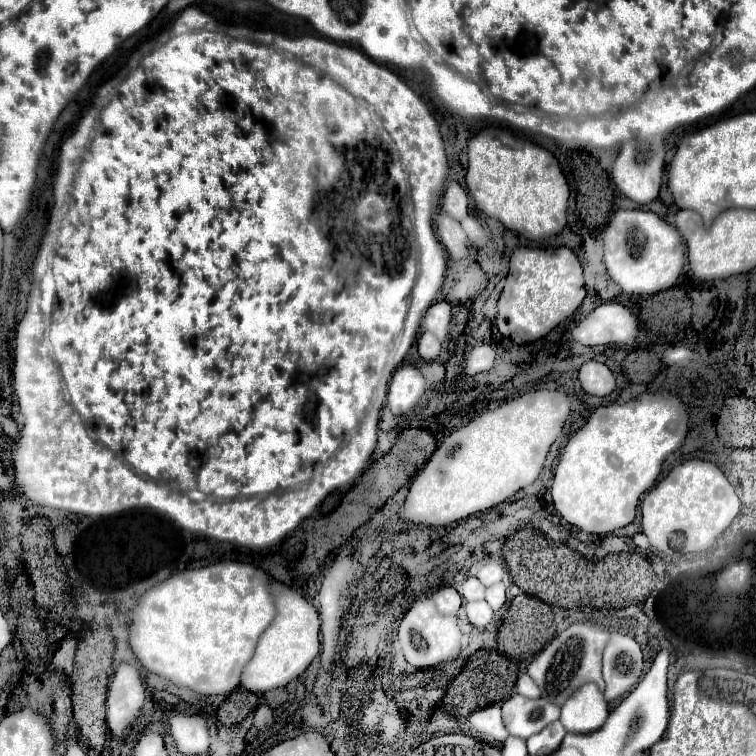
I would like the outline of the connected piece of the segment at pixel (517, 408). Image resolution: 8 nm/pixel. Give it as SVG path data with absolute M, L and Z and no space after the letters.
M528 391L516 399L502 403L494 411L484 411L482 415L474 417L468 425L450 433L432 453L424 469L416 473L410 481L408 495L400 505L400 519L406 523L422 525L422 527L448 527L468 515L486 511L496 507L498 503L514 499L514 495L536 481L546 461L550 445L556 441L558 433L564 427L564 421L570 415L570 403L564 393L558 391Z

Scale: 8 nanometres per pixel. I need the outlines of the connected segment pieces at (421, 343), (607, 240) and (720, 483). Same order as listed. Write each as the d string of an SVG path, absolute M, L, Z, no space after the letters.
M424 331L418 339L418 353L424 361L434 361L440 355L440 341L432 333Z
M616 211L604 229L604 263L624 293L654 295L674 287L686 263L686 243L676 227L652 211Z
M688 459L676 465L652 491L646 493L640 511L642 531L650 539L652 547L664 553L672 553L668 539L672 533L682 531L686 537L690 537L684 551L698 553L710 549L716 539L730 527L740 511L740 499L718 465L702 459Z

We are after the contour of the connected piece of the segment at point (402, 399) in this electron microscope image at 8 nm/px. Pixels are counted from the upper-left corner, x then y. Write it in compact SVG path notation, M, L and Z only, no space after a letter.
M402 365L394 371L386 403L394 415L406 415L414 411L418 401L424 395L424 377L414 365Z

